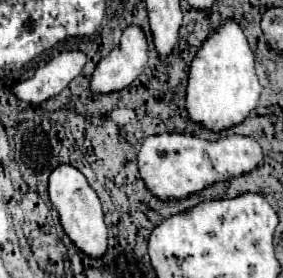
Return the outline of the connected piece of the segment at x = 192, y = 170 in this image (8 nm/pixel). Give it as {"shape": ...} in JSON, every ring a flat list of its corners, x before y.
{"shape":[[179,133,153,135,141,143,139,149,139,175,145,187,161,201,181,201,193,193,207,189,217,181,251,173,257,165,265,163,261,145,251,137,229,135,217,141,205,141,199,137,187,137]]}

